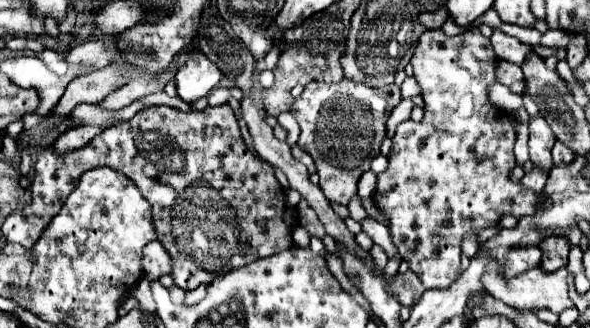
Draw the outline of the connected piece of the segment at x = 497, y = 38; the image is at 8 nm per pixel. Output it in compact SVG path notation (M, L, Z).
M493 29L493 35L491 35L491 45L495 49L495 55L503 61L511 61L515 65L521 65L525 61L525 57L533 51L533 45L527 45L527 43L521 43L519 39L511 37L511 35L505 35L503 31L499 29Z

